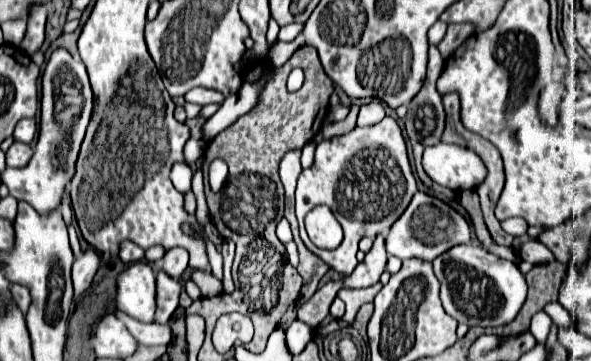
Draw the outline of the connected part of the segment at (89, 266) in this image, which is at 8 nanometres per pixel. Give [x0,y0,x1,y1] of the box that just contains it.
[72,248,100,296]

